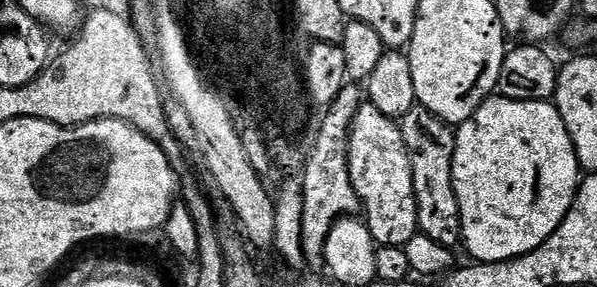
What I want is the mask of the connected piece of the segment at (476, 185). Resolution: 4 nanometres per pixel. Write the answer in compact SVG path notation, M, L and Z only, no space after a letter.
M491 97L483 101L471 119L457 124L452 185L460 205L462 243L470 250L471 260L507 263L509 259L535 251L564 221L579 182L580 168L574 142L553 102Z

